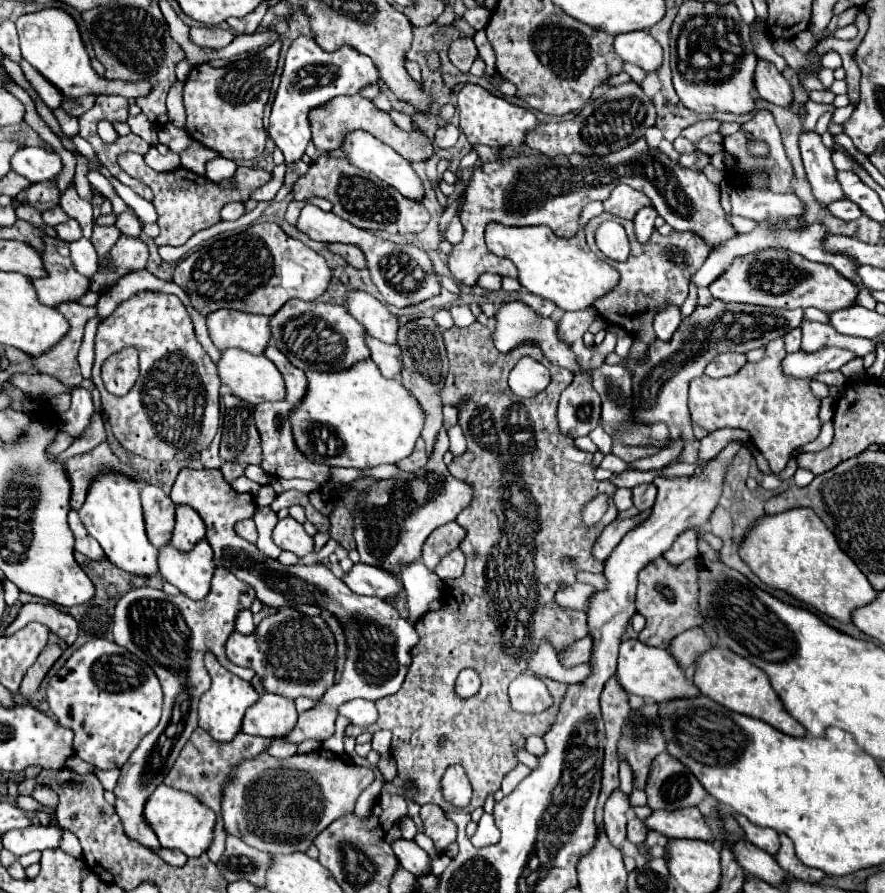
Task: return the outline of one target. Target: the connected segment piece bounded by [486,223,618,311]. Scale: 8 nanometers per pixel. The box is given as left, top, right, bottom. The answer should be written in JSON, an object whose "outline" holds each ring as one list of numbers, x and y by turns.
{"outline":[[490,223,486,227,486,247,504,259,510,259,518,269,520,287,542,299,554,301,564,311,578,311,590,307,596,297,608,293,618,281,616,269,600,261,586,245,584,229,570,239,558,237,548,227,510,227]]}

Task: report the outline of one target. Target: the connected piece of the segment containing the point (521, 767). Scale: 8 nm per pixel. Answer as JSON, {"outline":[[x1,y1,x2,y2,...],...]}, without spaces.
{"outline":[[518,763,508,775,504,775,504,779,502,779,502,791,504,791,504,795,512,793,512,789,516,789,516,785,518,785,528,773,530,773,530,769,528,769,524,763]]}

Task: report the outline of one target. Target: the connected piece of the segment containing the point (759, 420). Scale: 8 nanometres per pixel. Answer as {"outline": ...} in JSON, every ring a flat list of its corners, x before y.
{"outline":[[778,337,766,345,766,357,758,365,748,363,744,369,740,369,740,373,722,379,702,375,690,383,688,397,692,421,704,431,712,433,724,427,750,431,754,445,768,461,772,473,780,473,786,467,788,455,794,447,814,441,820,433,820,399,812,395,808,381,794,381,784,377,780,369,780,361,784,357,784,339]]}

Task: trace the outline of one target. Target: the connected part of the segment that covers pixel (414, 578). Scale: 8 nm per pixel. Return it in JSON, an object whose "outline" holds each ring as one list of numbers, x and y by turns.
{"outline":[[420,561,402,565,402,583,408,595,408,617,412,623,428,611,428,605,434,599,442,597,442,581]]}

